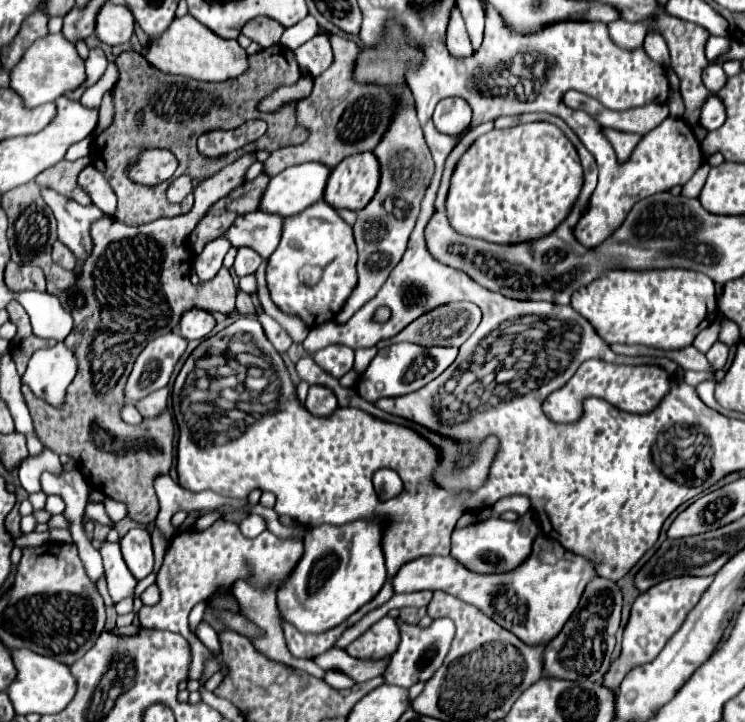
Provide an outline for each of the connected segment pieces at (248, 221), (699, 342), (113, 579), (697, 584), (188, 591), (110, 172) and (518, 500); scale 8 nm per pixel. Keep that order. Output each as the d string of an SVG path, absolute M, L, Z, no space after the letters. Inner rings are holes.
M262 210L244 214L234 220L228 230L228 240L232 246L254 248L262 258L270 258L270 254L280 244L284 218L276 218L276 214L264 214Z
M712 324L708 326L706 330L702 330L696 338L694 338L694 346L700 350L700 352L708 352L708 346L712 346L716 340L718 340L718 324Z
M104 540L100 544L100 554L104 558L104 570L106 570L106 582L108 582L108 592L114 602L132 596L132 590L136 586L136 578L132 578L122 554L120 546L116 542Z
M684 576L684 578L670 578L666 582L660 582L656 586L652 586L650 590L646 590L644 594L640 594L632 606L630 612L630 620L624 628L624 636L622 636L622 650L620 656L612 662L610 670L606 672L602 684L608 686L610 690L618 690L622 678L636 666L650 662L656 654L660 654L660 650L664 648L664 644L668 642L668 638L682 626L686 614L696 606L696 602L700 600L700 596L704 594L704 590L710 586L712 576L704 576L704 578L692 578L692 576Z
M220 520L202 532L178 532L170 542L170 548L166 550L164 564L156 580L162 592L162 600L156 606L142 606L142 610L138 612L140 624L146 628L182 634L192 648L190 678L200 680L206 668L206 660L214 658L214 652L206 648L190 630L188 614L194 604L200 600L208 600L220 586L230 588L238 578L250 578L250 582L256 586L264 586L268 582L276 582L280 586L288 572L296 566L300 556L302 540L280 540L268 530L262 532L258 538L248 540L240 534L238 526L228 520Z
M276 44L270 48L260 50L258 54L250 56L250 68L246 76L238 76L234 80L226 82L202 82L202 80L192 80L192 78L182 78L182 76L170 76L154 66L148 64L148 60L138 54L138 52L122 52L116 58L116 64L120 68L120 78L116 82L114 90L114 104L116 104L116 114L114 114L114 124L98 134L92 142L92 154L98 154L104 160L104 176L110 180L112 190L118 196L118 208L114 218L128 224L128 226L138 226L152 222L162 216L178 216L186 214L192 210L194 196L186 196L182 204L170 204L166 200L166 188L172 180L176 180L182 174L192 176L194 186L210 178L212 174L220 172L228 162L236 162L236 158L256 152L256 150L278 150L282 146L292 146L292 144L302 144L308 138L308 130L296 122L296 102L292 106L282 106L276 112L260 112L258 104L260 98L266 98L272 94L272 90L278 90L280 86L292 86L292 82L298 82L302 76L302 70L296 66L296 56L290 48ZM144 110L144 124L140 126L136 122L136 112ZM260 118L268 124L266 134L220 158L200 158L196 150L196 140L200 134L210 132L210 130L232 130L244 124L246 120ZM148 148L166 148L178 158L178 168L174 176L166 182L160 182L156 186L146 186L132 182L128 178L128 162L136 162L136 158L148 150Z
M506 496L506 498L500 498L492 508L494 508L494 516L500 516L506 510L524 514L530 510L530 500L526 496Z

